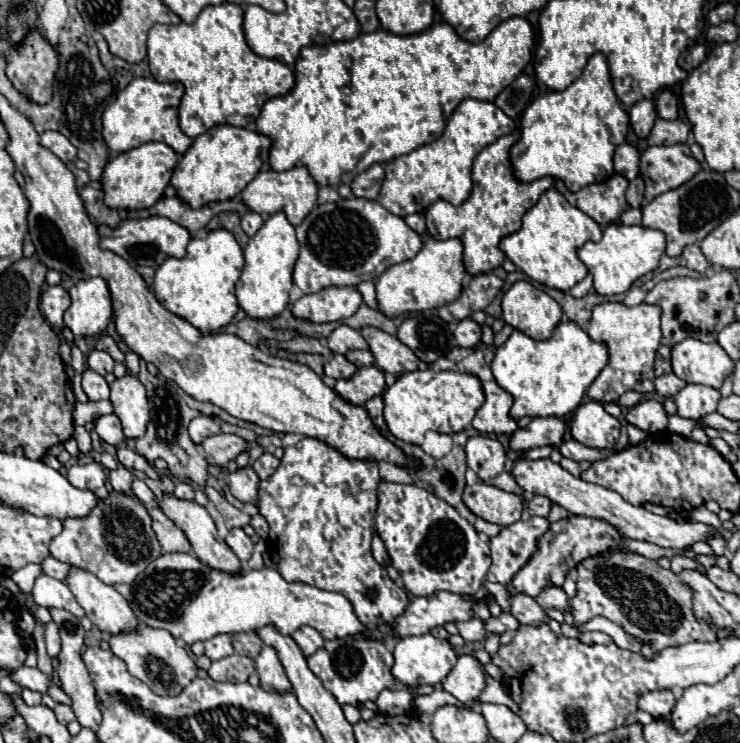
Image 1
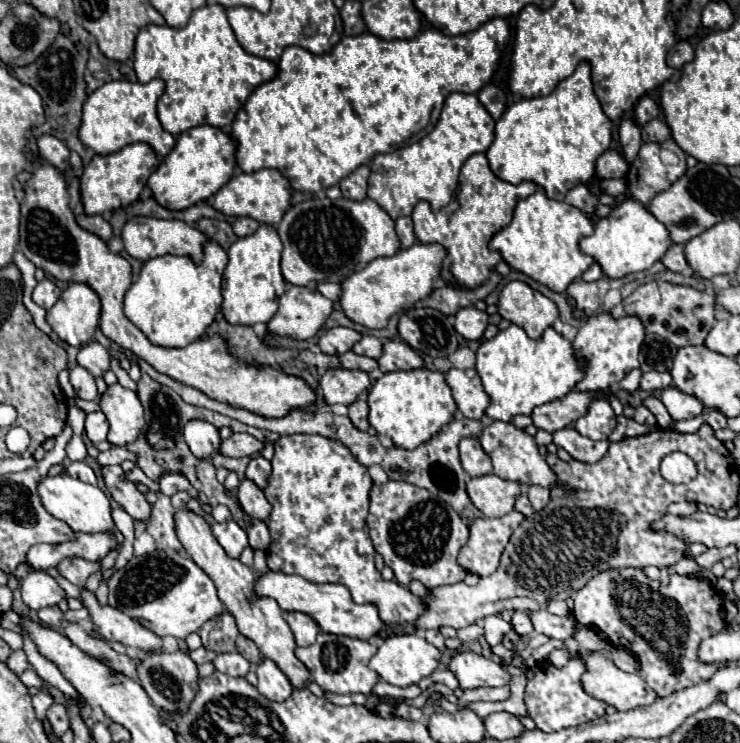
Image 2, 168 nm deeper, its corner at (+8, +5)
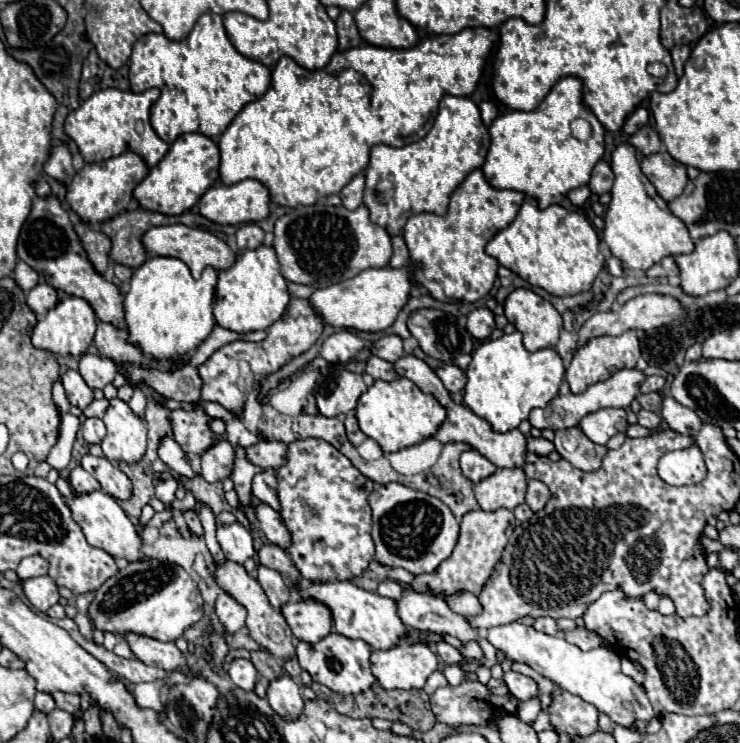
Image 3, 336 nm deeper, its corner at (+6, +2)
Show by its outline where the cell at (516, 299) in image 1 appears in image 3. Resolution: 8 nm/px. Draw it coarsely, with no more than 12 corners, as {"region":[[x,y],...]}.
{"region":[[512,291],[504,315],[528,351],[556,347],[562,317],[534,291]]}

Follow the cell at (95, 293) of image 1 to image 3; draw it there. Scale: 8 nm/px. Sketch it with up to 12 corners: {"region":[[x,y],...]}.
{"region":[[66,297],[36,323],[32,345],[80,357],[96,333],[96,315]]}

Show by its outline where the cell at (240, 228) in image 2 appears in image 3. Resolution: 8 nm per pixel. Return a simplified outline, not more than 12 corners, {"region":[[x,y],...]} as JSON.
{"region":[[254,223],[242,225],[236,233],[238,253],[258,249],[264,231]]}

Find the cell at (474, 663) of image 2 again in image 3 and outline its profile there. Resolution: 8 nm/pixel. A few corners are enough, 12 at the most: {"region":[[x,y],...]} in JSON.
{"region":[[516,671],[502,677],[522,701],[538,697],[538,683]]}

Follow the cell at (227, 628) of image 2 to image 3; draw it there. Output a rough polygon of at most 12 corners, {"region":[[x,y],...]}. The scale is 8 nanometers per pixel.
{"region":[[224,591],[216,599],[216,615],[226,633],[246,623],[246,609]]}

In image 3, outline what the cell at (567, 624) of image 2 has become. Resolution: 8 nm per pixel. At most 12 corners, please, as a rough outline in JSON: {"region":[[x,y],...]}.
{"region":[[588,629],[564,633],[564,639],[582,651],[604,647],[598,633]]}

